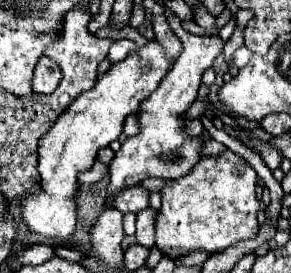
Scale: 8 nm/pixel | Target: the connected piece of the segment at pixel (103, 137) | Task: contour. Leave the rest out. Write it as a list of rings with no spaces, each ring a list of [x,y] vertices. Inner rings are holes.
[[[153,39],[131,53],[131,57],[125,57],[119,65],[111,65],[107,73],[101,73],[95,85],[89,91],[83,91],[65,109],[65,113],[61,113],[39,145],[39,187],[43,189],[27,195],[21,201],[23,221],[31,231],[59,239],[67,239],[73,233],[77,221],[77,173],[89,169],[97,157],[97,151],[121,135],[125,117],[139,111],[141,101],[159,87],[173,61],[175,59],[165,53],[165,47]]]

